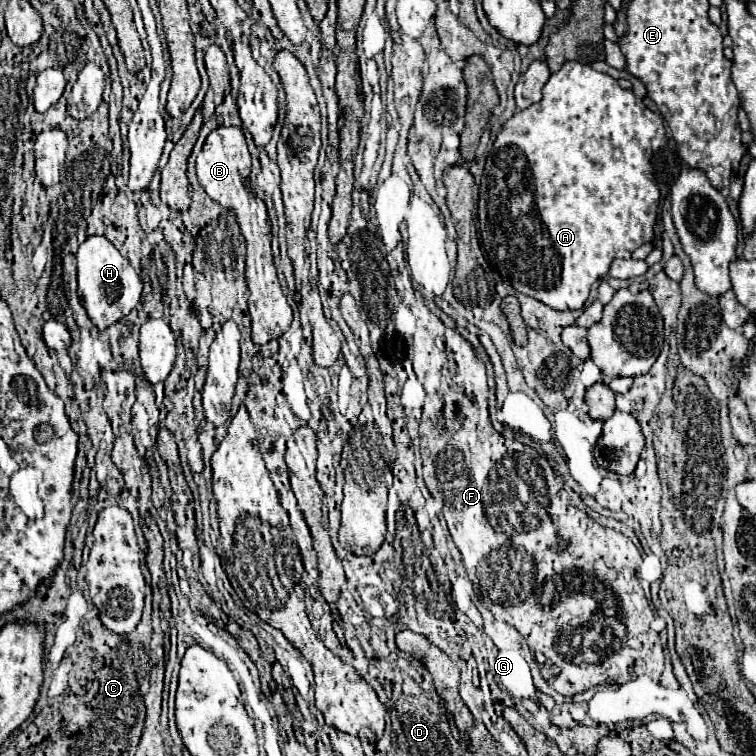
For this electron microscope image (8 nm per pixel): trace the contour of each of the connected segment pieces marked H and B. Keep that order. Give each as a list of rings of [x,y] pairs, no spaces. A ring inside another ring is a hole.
[[[87,237],[87,241],[77,251],[77,277],[81,303],[87,309],[89,319],[99,331],[115,325],[119,319],[129,315],[137,307],[143,291],[143,281],[131,263],[113,247],[105,237]]]
[[[217,127],[209,133],[201,153],[197,155],[197,177],[201,187],[211,199],[219,205],[233,209],[241,227],[241,233],[247,241],[247,267],[245,277],[251,291],[249,297],[249,315],[251,315],[251,335],[257,345],[263,345],[271,339],[277,339],[291,325],[291,307],[281,293],[277,279],[277,269],[271,253],[271,223],[263,200],[255,197],[247,187],[245,175],[251,173],[251,155],[245,143],[241,127]],[[263,207],[263,208],[260,208]]]

